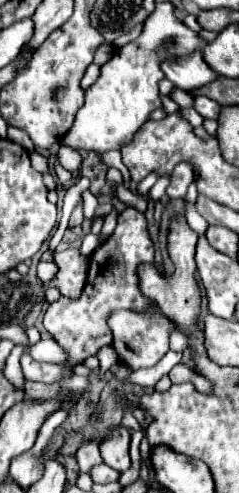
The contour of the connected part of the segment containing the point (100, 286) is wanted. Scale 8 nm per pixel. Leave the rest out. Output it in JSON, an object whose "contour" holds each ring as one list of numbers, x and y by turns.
{"contour":[[126,207,124,211,118,213,118,225,116,225,116,231,112,233,112,237,98,249,98,255,108,255,108,261,106,265,102,265,102,269,96,269,96,251,90,255,90,261,88,261,88,283,86,283,86,289,82,293,80,299,66,299,66,297,60,297,58,301,54,301,46,313,44,313,44,323,46,323,46,331,56,339,56,343,66,351,68,355,68,361,66,363,40,363,40,361,34,361,28,353,22,355,20,363,22,363,22,373,28,381,38,381,38,383,44,383,44,385,50,385,50,383,58,383,62,379,68,379,72,375,72,369,76,365,82,365,88,357,94,357,104,345,110,345,112,339,110,339,110,333,106,331,106,315,114,309,132,309,132,311,152,311,156,307,156,303,152,299,146,299,138,287,138,267,142,263,152,263,156,265,154,261,154,245,152,245,152,239,150,239,150,233,146,231,146,219,144,219,144,213,136,211,134,207]]}

